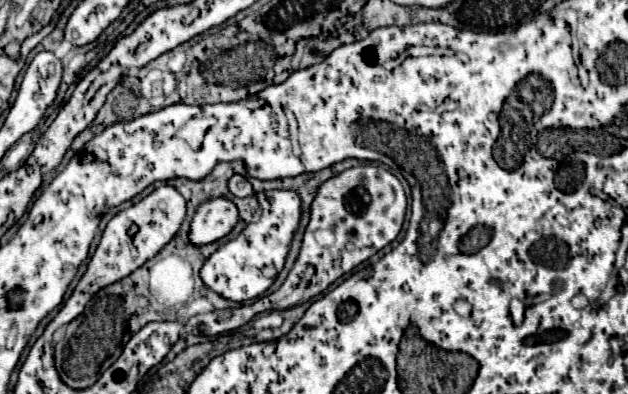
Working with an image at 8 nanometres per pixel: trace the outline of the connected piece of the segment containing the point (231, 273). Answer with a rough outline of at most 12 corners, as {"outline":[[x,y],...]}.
{"outline":[[296,190],[258,194],[260,220],[202,266],[226,300],[262,296],[302,222]]}

